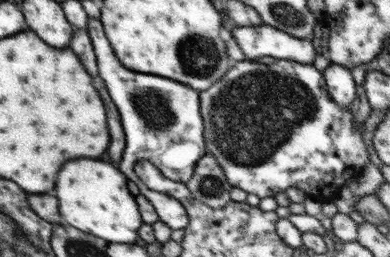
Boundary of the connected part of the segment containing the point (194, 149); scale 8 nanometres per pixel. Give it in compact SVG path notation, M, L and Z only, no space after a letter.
M88 16L86 31L92 43L99 77L103 79L105 89L107 89L113 105L119 111L121 127L125 133L125 147L123 147L117 167L119 167L119 171L123 171L123 175L127 175L127 179L131 179L139 187L140 195L148 200L161 223L167 225L170 230L183 229L189 225L189 219L182 204L148 188L133 175L131 165L137 159L147 159L167 179L186 183L191 178L195 162L205 154L197 91L193 91L177 81L171 81L171 79L163 79L157 75L145 75L142 72L133 73L133 71L127 71L125 67L121 67L103 35L103 27L99 19Z

